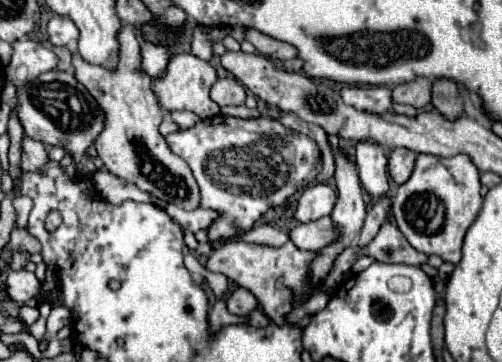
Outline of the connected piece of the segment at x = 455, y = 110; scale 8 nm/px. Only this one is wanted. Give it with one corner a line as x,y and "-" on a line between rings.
437,78
433,82
433,106
447,118
455,120
463,114
463,98
459,86
453,80

